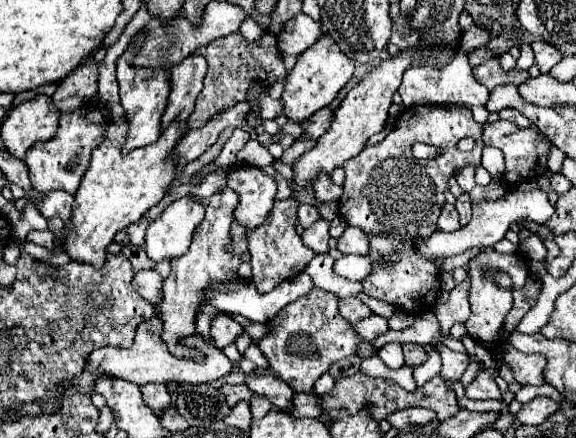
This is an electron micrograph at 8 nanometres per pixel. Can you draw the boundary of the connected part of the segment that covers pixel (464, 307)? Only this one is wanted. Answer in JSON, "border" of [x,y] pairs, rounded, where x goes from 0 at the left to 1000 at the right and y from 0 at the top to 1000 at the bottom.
{"border":[[[814,630],[783,662],[780,689],[773,689],[773,694],[759,689],[759,694],[755,694],[752,712],[755,712],[755,721],[762,726],[769,758],[780,758],[780,749],[783,749],[790,735],[807,735],[807,731],[811,731],[811,721],[814,721],[814,712],[818,712],[814,685],[811,685],[811,667],[814,667]]]}

